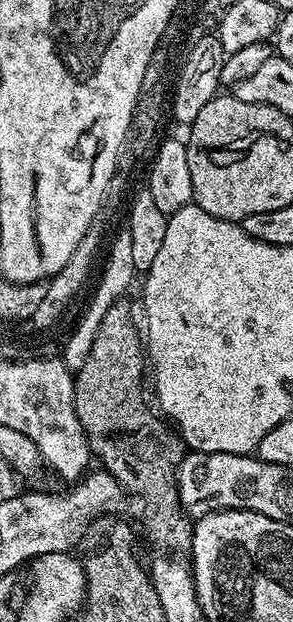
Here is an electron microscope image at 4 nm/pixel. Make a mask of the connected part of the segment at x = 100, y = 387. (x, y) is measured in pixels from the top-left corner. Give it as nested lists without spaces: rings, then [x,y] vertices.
[[[118,300],[114,306],[107,308],[99,332],[95,332],[95,344],[83,360],[83,368],[75,372],[73,380],[73,403],[83,424],[83,432],[89,441],[89,448],[94,459],[125,489],[126,495],[141,501],[141,514],[145,517],[145,534],[165,552],[185,552],[193,544],[193,522],[190,515],[181,509],[177,491],[177,468],[187,453],[187,447],[181,435],[154,407],[147,397],[147,355],[143,345],[143,334],[133,323],[133,310],[128,301]]]

